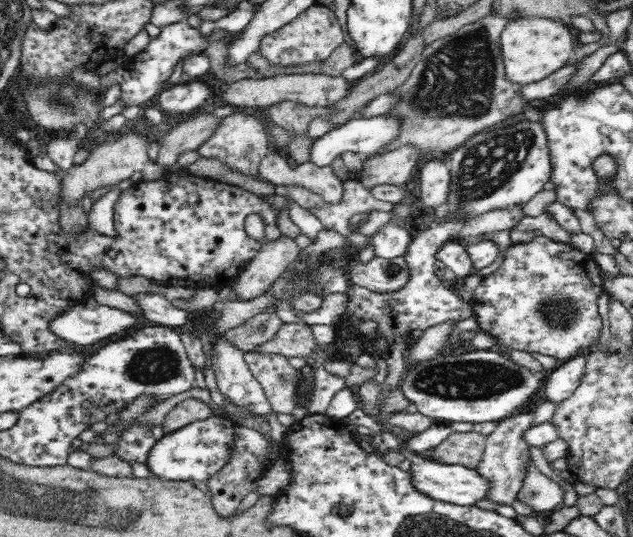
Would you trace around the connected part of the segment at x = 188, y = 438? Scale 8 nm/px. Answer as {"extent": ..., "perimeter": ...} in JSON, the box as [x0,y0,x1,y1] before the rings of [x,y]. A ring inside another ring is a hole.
{"extent":[146,417,235,483],"perimeter":[[[228,417],[196,420],[166,435],[151,450],[146,463],[158,478],[166,481],[208,483],[231,462],[235,435],[235,424]]]}

